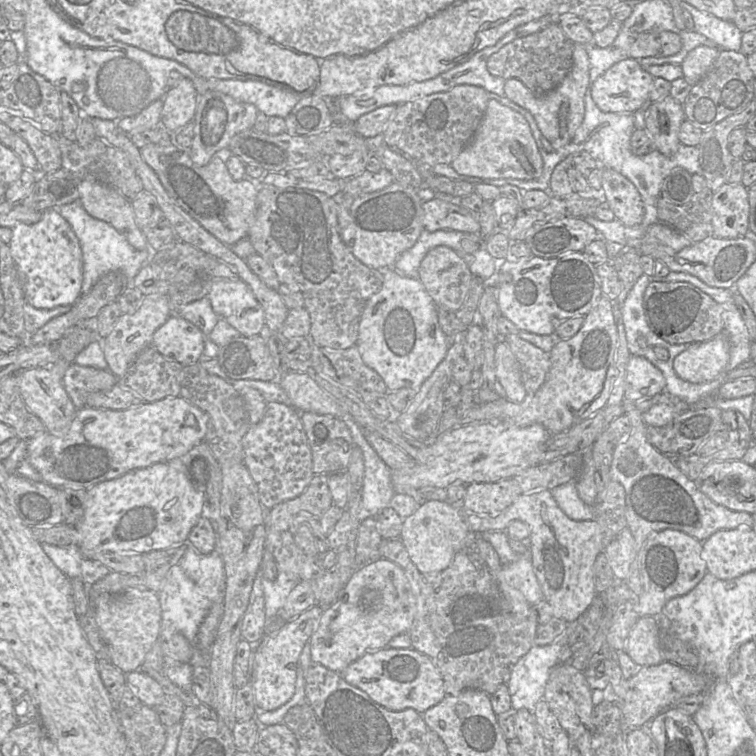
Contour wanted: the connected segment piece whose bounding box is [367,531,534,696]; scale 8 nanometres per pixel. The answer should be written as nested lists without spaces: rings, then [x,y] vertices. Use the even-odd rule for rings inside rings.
[[[469,531],[450,565],[430,573],[423,573],[417,568],[400,538],[383,539],[367,563],[382,558],[399,565],[414,589],[417,610],[407,633],[412,648],[428,656],[441,672],[446,695],[456,696],[465,690],[484,691],[491,695],[500,685],[507,684],[514,665],[534,645],[533,612],[532,605],[518,589],[499,582],[503,565],[493,546],[481,534]]]

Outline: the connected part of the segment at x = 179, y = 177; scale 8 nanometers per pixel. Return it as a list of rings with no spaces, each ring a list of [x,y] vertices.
[[[171,133],[171,140],[148,144],[140,149],[140,154],[156,173],[169,197],[219,241],[232,246],[239,240],[247,238],[256,210],[258,187],[246,178],[234,180],[227,169],[225,154],[215,154],[208,164],[198,166],[191,160],[188,149],[176,145],[173,133]]]

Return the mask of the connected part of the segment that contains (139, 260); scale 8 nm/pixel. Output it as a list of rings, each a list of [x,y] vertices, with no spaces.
[[[80,200],[59,207],[58,212],[70,224],[80,243],[83,259],[82,295],[87,294],[102,276],[110,272],[120,272],[125,277],[125,288],[135,288],[134,278],[143,267],[152,263],[156,250],[136,250],[113,226],[89,215]]]

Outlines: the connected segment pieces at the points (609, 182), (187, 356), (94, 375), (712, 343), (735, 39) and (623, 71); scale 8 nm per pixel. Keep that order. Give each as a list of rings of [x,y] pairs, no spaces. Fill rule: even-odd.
[[[601,167],[602,198],[605,200],[616,220],[627,227],[639,225],[644,217],[644,208],[640,195],[633,183],[616,170]]]
[[[179,315],[170,316],[154,333],[151,346],[170,360],[188,366],[200,363],[206,336]]]
[[[73,362],[63,376],[63,385],[76,409],[80,409],[86,406],[89,394],[108,390],[117,384],[117,380],[108,369],[81,366]]]
[[[725,331],[704,342],[689,344],[688,348],[673,360],[673,369],[677,376],[690,383],[709,382],[725,373],[729,361],[729,340]]]
[[[681,1],[681,5],[691,14],[695,31],[711,40],[718,49],[741,50],[742,32],[732,21],[698,10],[684,1]]]
[[[627,58],[615,63],[594,81],[591,96],[603,112],[634,113],[650,102],[653,80],[638,60]]]

